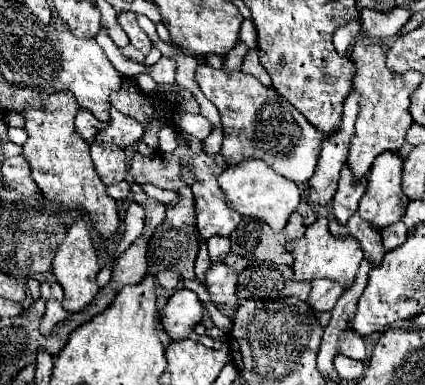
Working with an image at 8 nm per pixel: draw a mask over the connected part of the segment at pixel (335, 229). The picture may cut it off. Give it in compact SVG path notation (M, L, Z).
M328 214L328 222L330 222L330 232L334 236L350 234L350 236L358 238L368 260L372 264L380 264L380 260L384 256L384 246L382 246L382 236L380 236L378 228L374 228L370 222L362 220L358 214L354 214L346 224L338 224L334 214Z

